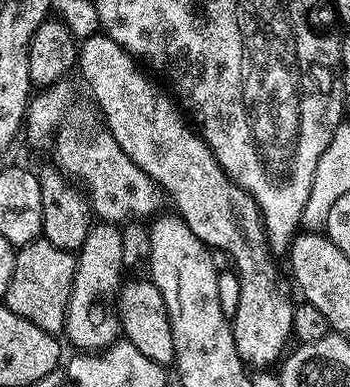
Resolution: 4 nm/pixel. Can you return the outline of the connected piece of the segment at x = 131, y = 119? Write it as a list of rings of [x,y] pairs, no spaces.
[[[106,35],[88,37],[79,46],[78,73],[92,88],[99,116],[114,139],[118,139],[118,147],[154,179],[167,200],[169,197],[176,204],[175,212],[196,232],[203,245],[213,251],[221,249],[236,260],[234,272],[240,280],[240,294],[238,311],[230,324],[238,355],[248,367],[275,366],[285,352],[284,344],[292,337],[294,300],[289,282],[286,277],[284,282],[272,258],[274,250],[268,243],[264,217],[252,196],[222,171],[218,159],[203,136],[186,120],[177,102],[143,71],[136,58]]]

